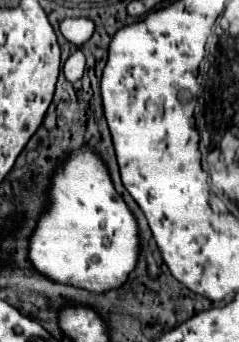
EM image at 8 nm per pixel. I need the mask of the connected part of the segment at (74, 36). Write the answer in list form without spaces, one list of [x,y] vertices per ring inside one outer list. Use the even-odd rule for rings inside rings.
[[[67,18],[61,22],[61,32],[63,36],[73,42],[73,44],[83,44],[91,38],[95,26],[87,18]]]

